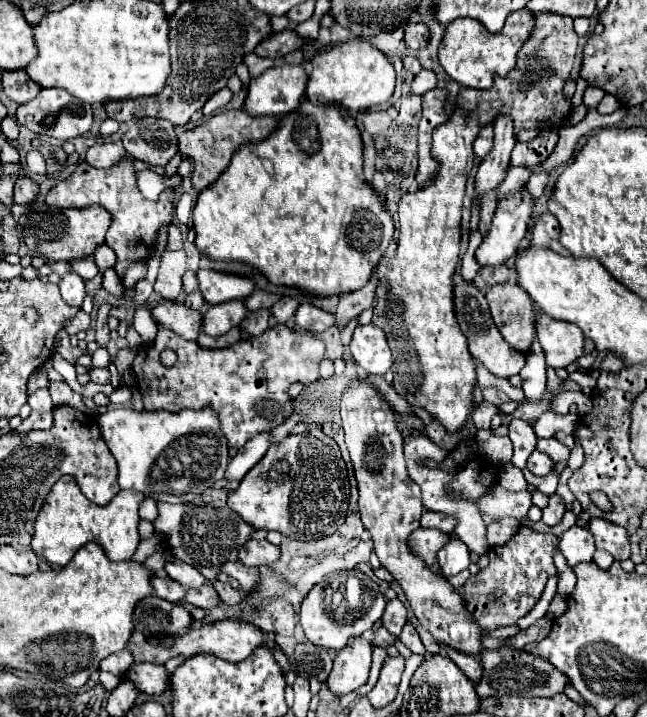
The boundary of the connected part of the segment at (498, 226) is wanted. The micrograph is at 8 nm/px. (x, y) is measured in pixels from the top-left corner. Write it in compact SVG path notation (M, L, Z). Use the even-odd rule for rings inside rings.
M521 189L517 193L511 193L509 197L499 201L499 207L493 215L493 225L489 229L489 233L483 237L483 243L479 245L479 249L475 251L475 259L479 263L479 267L499 267L505 265L507 261L511 261L515 257L515 253L521 247L521 241L527 235L527 223L531 219L533 213L533 199L527 193L527 189Z

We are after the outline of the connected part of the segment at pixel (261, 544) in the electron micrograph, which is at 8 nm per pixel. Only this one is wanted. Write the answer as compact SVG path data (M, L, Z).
M249 539L241 551L239 551L239 561L247 567L263 567L263 565L271 565L281 557L281 547L269 543L267 539L257 541L257 539Z

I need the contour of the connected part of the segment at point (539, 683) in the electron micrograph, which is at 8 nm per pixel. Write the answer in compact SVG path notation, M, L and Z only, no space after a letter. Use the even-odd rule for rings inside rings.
M507 645L499 649L483 649L481 663L483 663L483 677L477 683L479 697L503 697L503 695L551 697L551 695L563 693L565 687L569 685L569 679L551 663L547 663L547 659L535 653L529 653L525 649L515 649Z

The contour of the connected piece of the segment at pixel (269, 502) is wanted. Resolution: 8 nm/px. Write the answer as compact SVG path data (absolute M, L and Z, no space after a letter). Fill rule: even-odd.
M311 429L303 435L289 435L273 443L265 457L243 477L243 483L229 493L229 507L247 523L265 531L281 531L291 539L315 541L331 535L343 525L349 505L349 481L345 461L337 443Z

